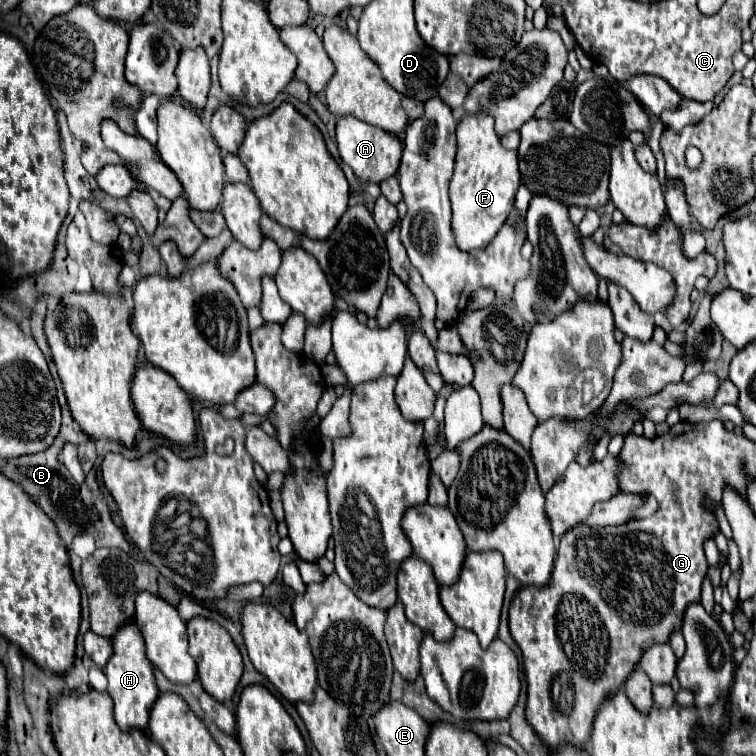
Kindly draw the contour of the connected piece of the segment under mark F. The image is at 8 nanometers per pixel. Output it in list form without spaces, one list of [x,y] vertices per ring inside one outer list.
[[[479,111],[479,115],[463,115],[457,125],[457,157],[455,157],[453,179],[449,183],[449,197],[453,209],[453,233],[457,245],[463,251],[481,251],[493,241],[493,235],[497,235],[497,231],[507,221],[513,209],[517,187],[521,185],[517,151],[509,151],[501,145],[501,137],[495,133],[493,123],[495,119],[487,115],[487,111]]]

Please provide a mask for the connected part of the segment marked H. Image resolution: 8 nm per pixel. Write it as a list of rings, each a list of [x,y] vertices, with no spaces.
[[[129,621],[129,623],[121,625],[121,629],[117,629],[117,633],[111,637],[111,643],[113,643],[113,653],[103,671],[107,675],[109,695],[115,705],[115,721],[123,731],[129,731],[129,729],[143,731],[149,723],[151,707],[153,707],[155,699],[159,697],[155,677],[153,677],[153,665],[145,657],[143,635],[137,629],[137,625],[133,621]]]

